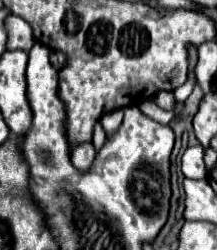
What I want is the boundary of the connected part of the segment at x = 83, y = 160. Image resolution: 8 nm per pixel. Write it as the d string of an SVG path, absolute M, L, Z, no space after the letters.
M92 142L88 144L80 144L72 150L72 164L76 166L76 170L82 170L82 172L88 172L92 162L94 162L94 156L96 156L96 150L92 146Z

